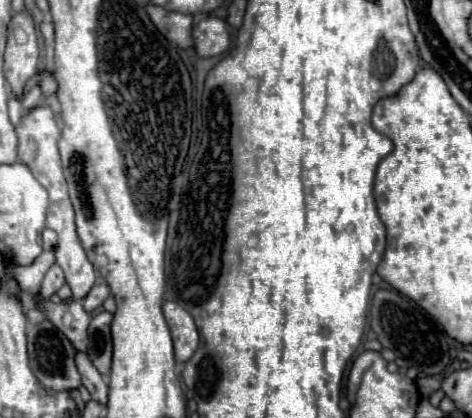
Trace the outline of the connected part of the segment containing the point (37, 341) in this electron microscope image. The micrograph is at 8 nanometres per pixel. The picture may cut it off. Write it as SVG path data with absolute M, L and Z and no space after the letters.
M44 320L42 324L36 324L36 326L28 326L26 334L28 334L30 368L44 388L54 392L66 392L82 386L82 378L74 362L76 348L70 344L70 340L66 340L66 336L62 336L62 332L58 332L58 328L50 320Z

